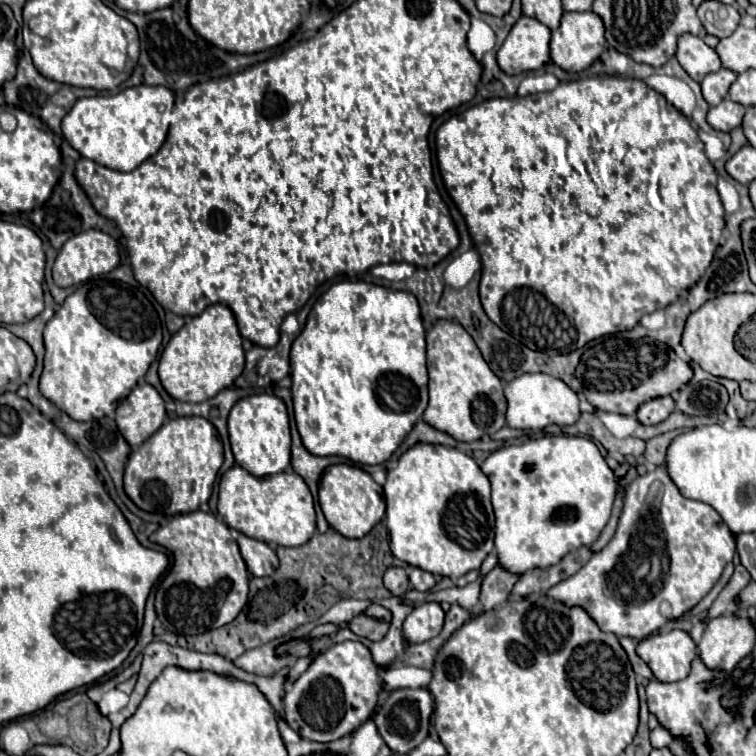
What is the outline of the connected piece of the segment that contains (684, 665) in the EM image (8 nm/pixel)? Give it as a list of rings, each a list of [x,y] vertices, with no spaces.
[[[671,630],[641,640],[637,644],[637,654],[659,682],[679,682],[691,670],[697,644],[685,630]]]

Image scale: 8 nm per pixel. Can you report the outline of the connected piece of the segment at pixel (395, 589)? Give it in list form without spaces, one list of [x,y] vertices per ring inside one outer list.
[[[391,566],[385,572],[383,582],[385,582],[385,588],[395,596],[405,596],[405,592],[409,590],[409,576],[403,568],[397,568],[397,566]]]

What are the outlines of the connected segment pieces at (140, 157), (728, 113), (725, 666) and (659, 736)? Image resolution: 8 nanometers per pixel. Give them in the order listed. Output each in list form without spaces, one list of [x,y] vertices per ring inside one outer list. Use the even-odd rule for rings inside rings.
[[[133,86],[113,96],[81,98],[63,118],[65,140],[85,158],[101,166],[129,172],[153,156],[167,138],[175,96],[165,86]]]
[[[725,98],[721,104],[709,108],[707,120],[713,128],[717,128],[721,132],[731,132],[733,128],[741,126],[743,116],[745,116],[745,108],[737,102],[733,102],[731,98]]]
[[[741,616],[709,620],[699,644],[701,662],[715,672],[731,672],[753,650],[753,624]]]
[[[657,726],[653,732],[651,732],[651,744],[653,744],[653,748],[665,748],[665,746],[669,746],[669,742],[673,740],[675,736],[667,730],[667,728],[663,728],[663,726]]]

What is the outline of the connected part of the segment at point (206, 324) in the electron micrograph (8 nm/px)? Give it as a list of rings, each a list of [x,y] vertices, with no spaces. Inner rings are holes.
[[[211,304],[209,308],[205,308],[205,312],[201,312],[199,316],[193,316],[177,334],[173,334],[173,338],[161,352],[159,378],[161,378],[165,392],[171,398],[181,400],[181,402],[205,402],[213,398],[217,392],[221,392],[223,388],[233,386],[235,378],[243,372],[243,366],[245,366],[243,340],[241,340],[233,312],[223,304]]]

